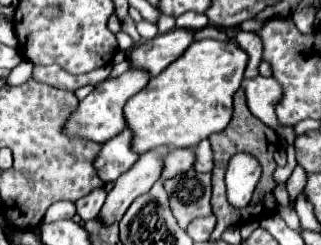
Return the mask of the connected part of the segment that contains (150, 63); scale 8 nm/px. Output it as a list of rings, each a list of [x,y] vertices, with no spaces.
[[[174,28],[172,32],[158,34],[156,38],[134,46],[126,60],[132,68],[144,70],[150,76],[158,76],[168,64],[172,64],[194,42],[192,30]]]

